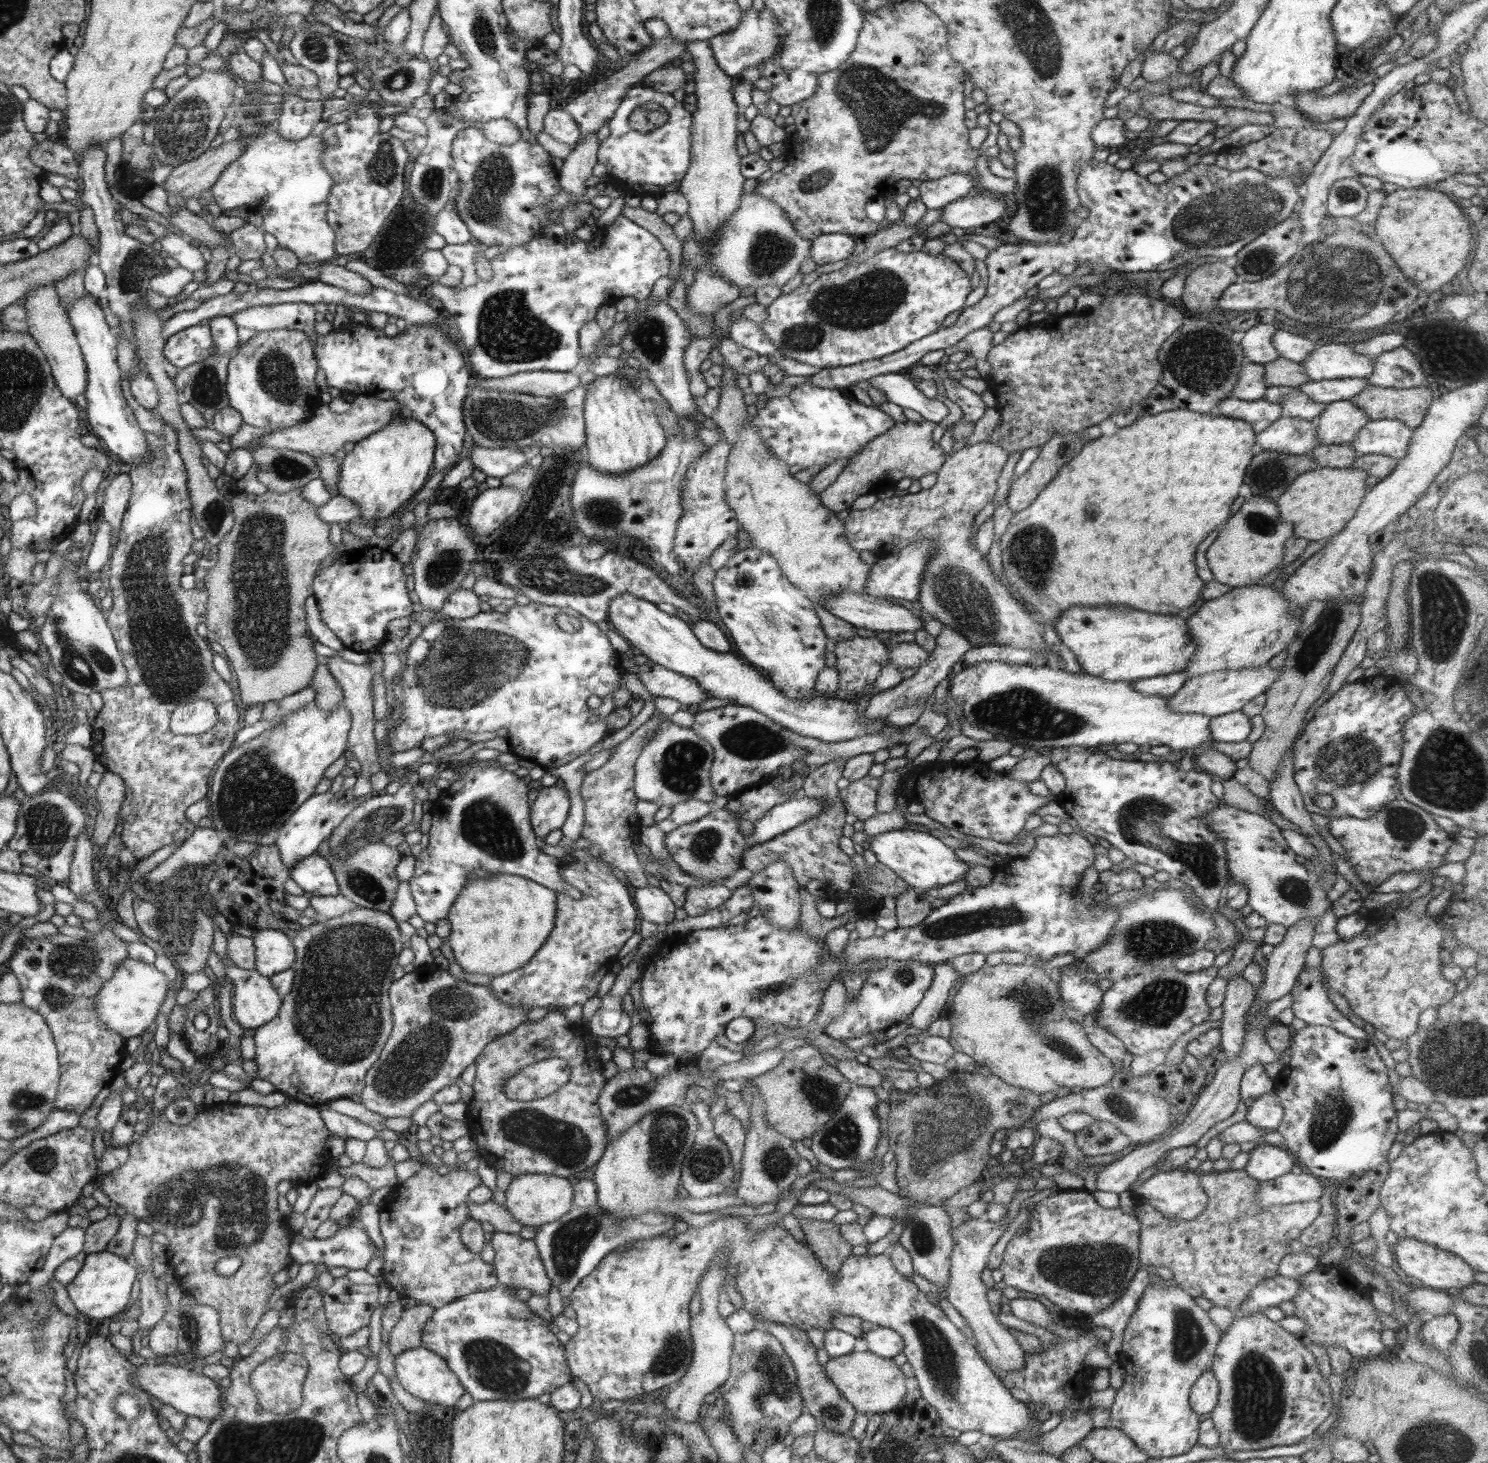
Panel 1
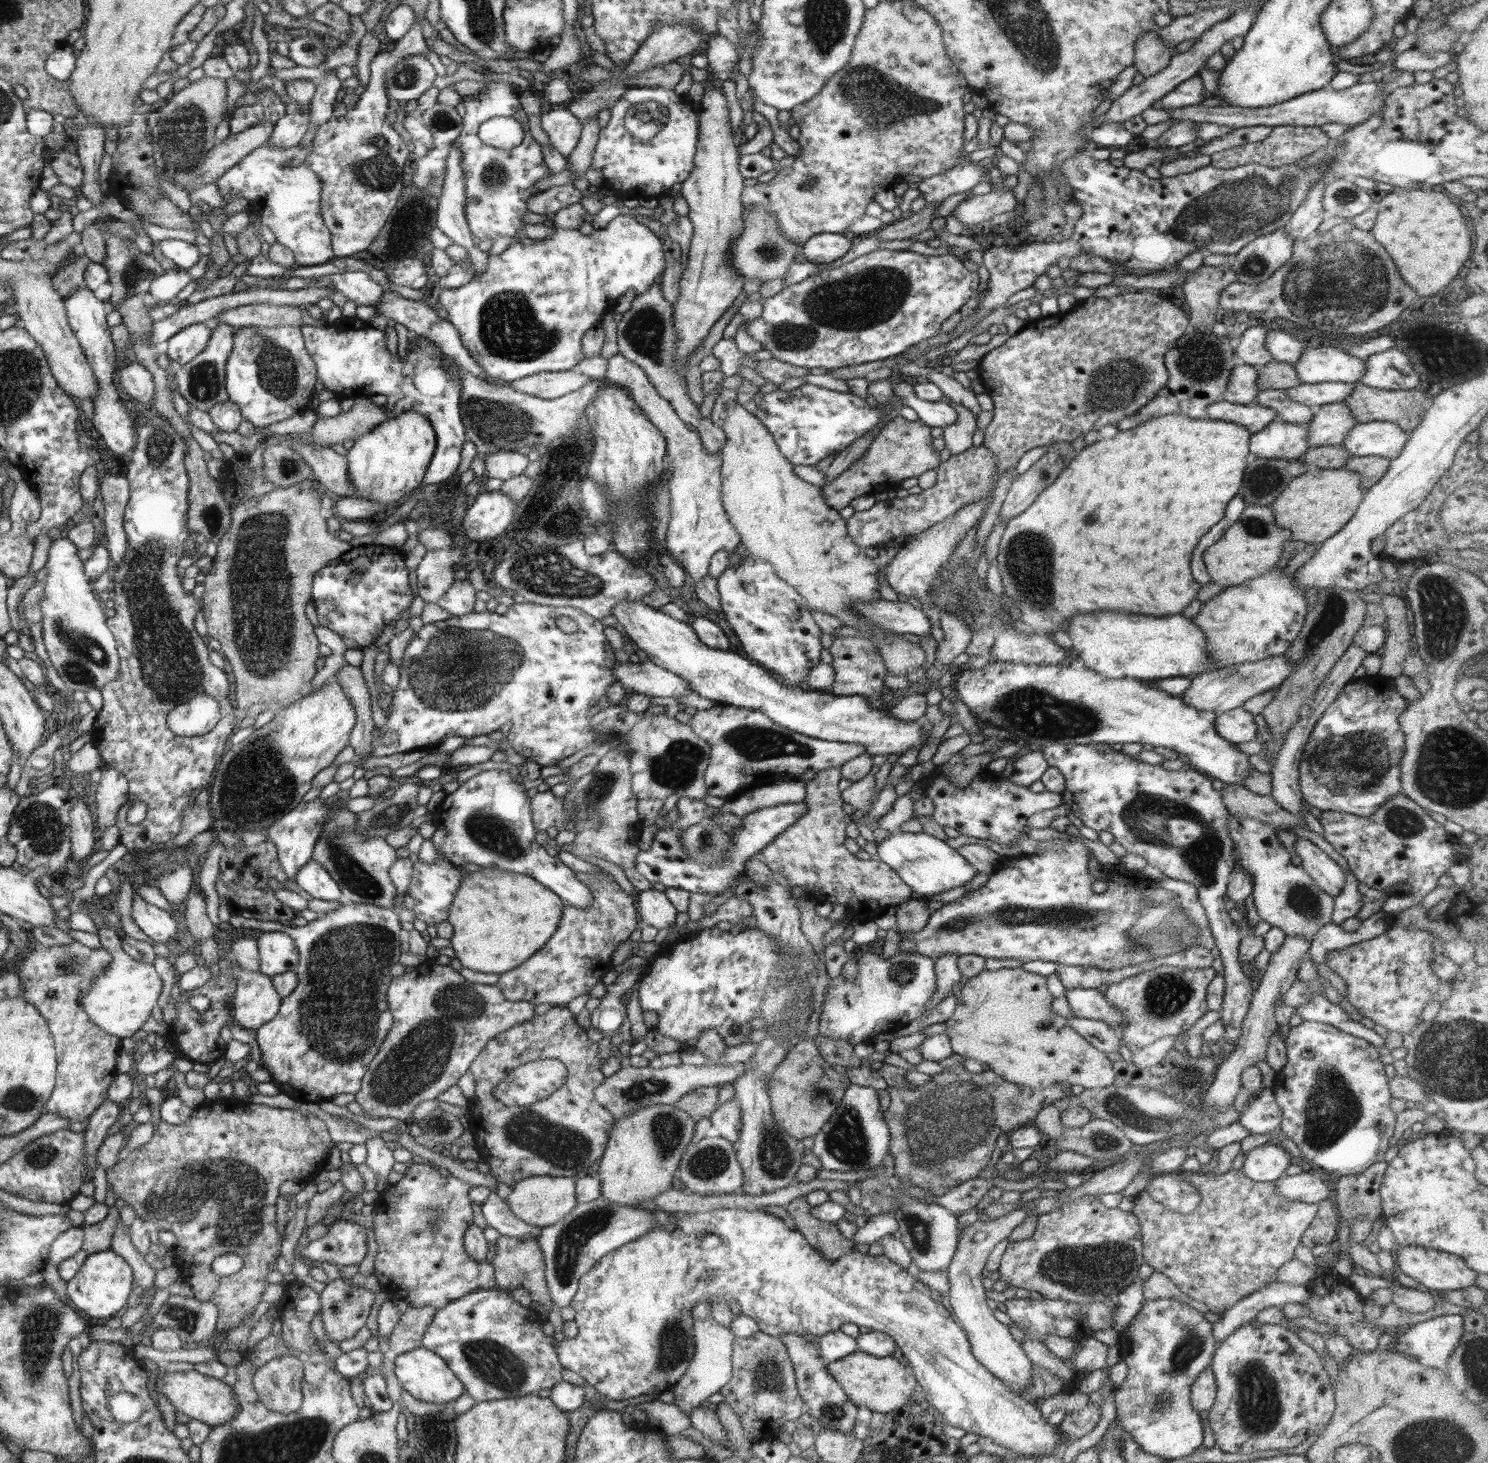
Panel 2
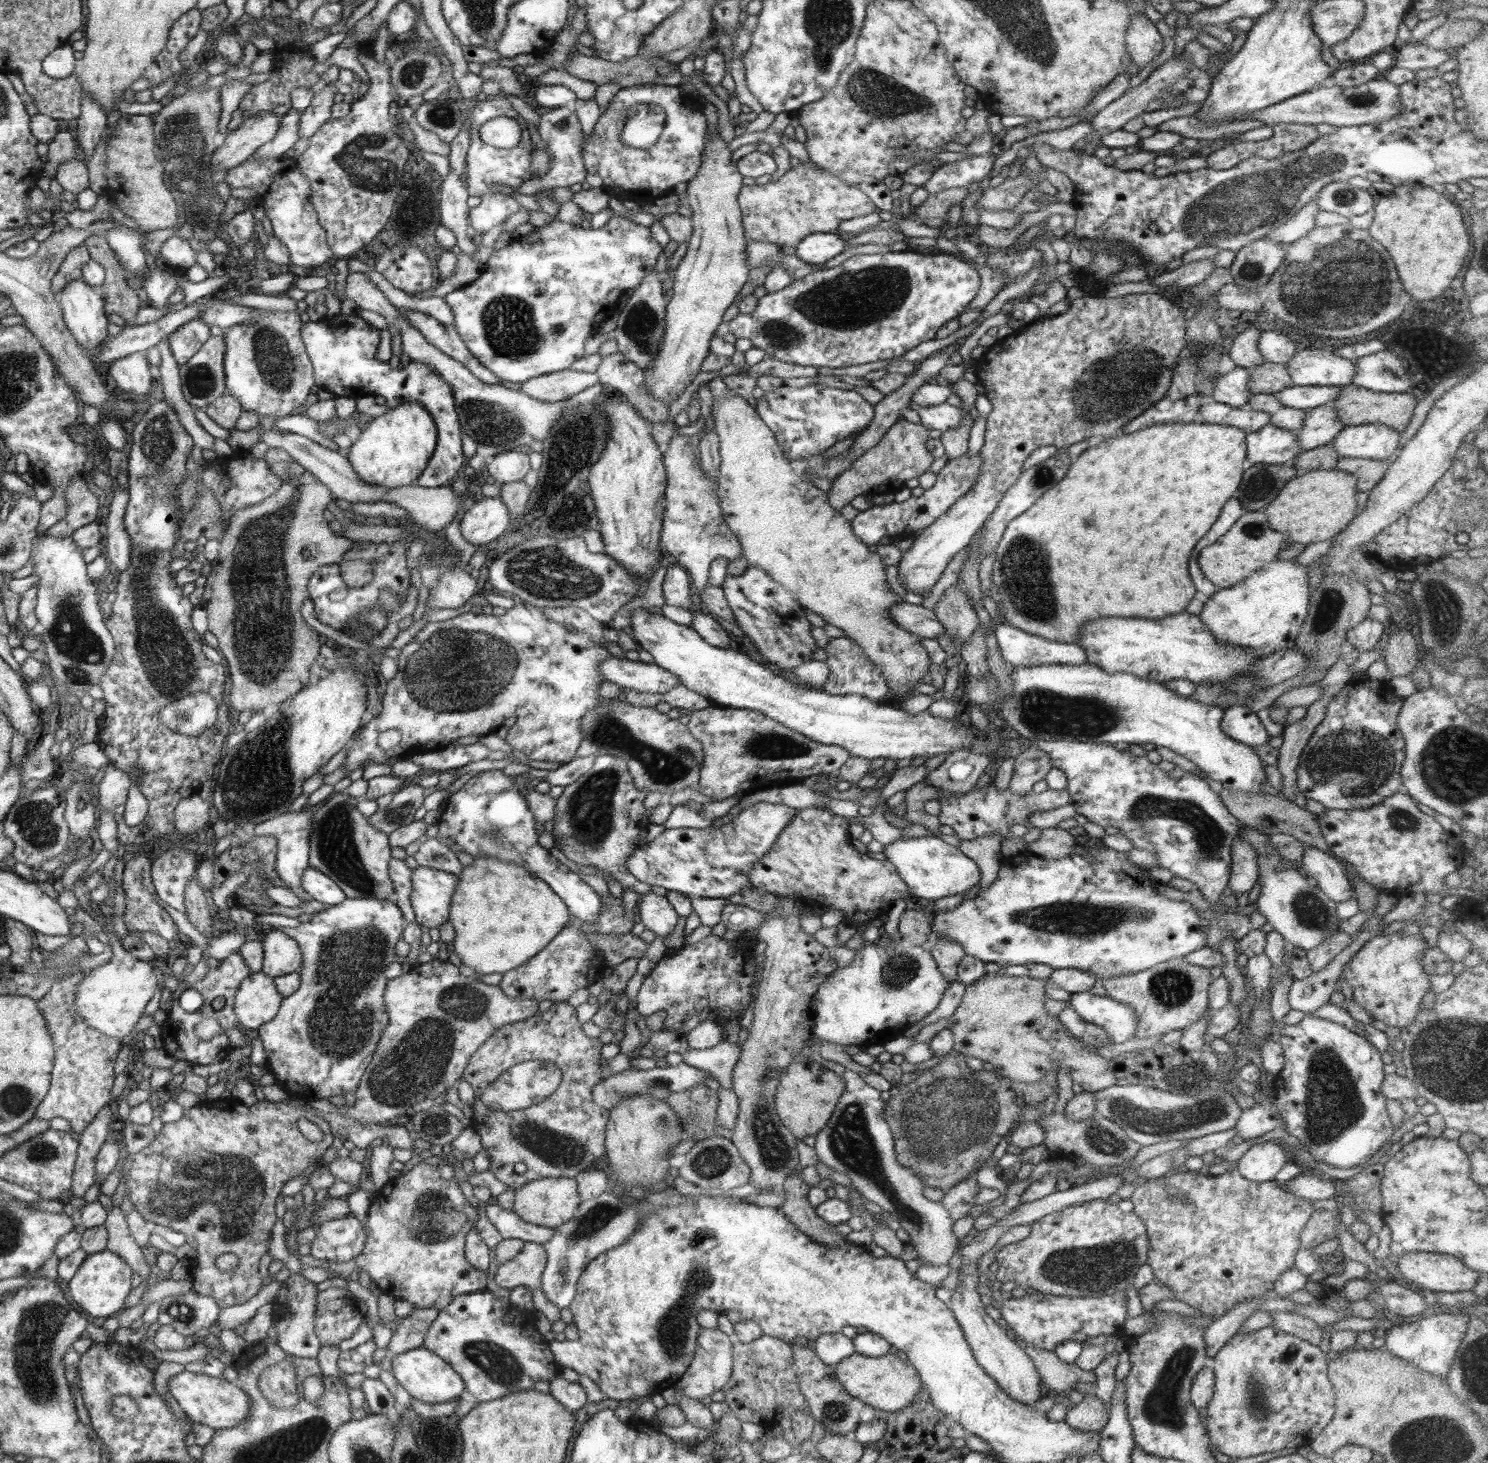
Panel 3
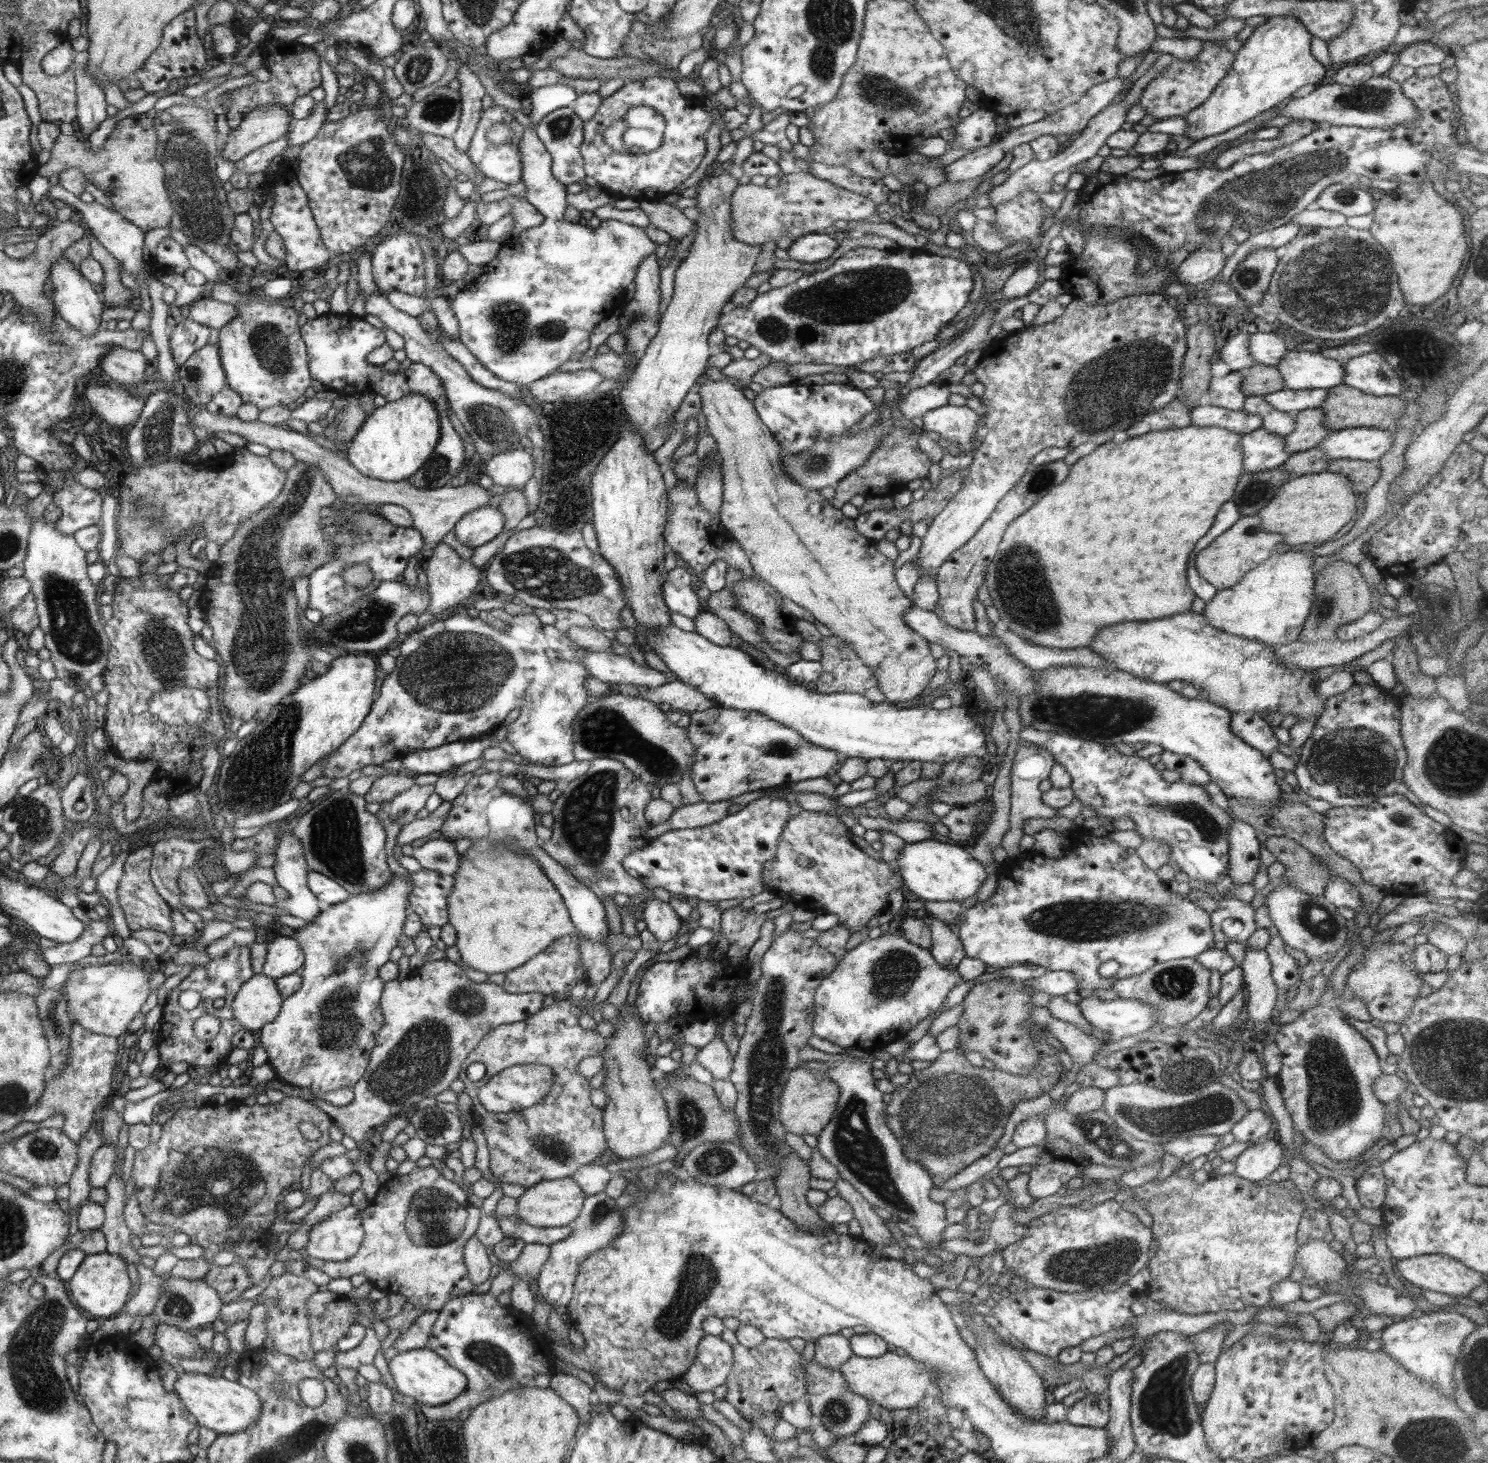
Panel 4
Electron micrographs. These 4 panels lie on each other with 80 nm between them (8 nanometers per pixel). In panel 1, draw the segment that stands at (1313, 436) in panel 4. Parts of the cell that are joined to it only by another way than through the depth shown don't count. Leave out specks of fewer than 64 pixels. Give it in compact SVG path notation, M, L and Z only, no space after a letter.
M1350 400L1329 403L1316 419L1319 444L1348 444L1369 420L1369 416Z

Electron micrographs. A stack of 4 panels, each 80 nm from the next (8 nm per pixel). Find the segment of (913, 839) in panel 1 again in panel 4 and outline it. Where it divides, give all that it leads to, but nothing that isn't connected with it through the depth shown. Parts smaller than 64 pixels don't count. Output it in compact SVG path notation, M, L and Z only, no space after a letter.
M938 839L922 840L916 844L904 844L896 858L900 867L902 881L912 892L914 898L921 901L960 901L973 896L988 878L984 866L970 857L959 844L940 842Z

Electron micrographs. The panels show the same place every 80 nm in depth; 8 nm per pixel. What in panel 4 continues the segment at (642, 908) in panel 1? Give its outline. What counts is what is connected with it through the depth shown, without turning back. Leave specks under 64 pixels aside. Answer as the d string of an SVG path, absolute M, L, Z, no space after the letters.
M649 897L646 900L642 918L646 922L646 930L661 942L677 939L683 923L683 919L674 912L669 902L663 902L656 897Z

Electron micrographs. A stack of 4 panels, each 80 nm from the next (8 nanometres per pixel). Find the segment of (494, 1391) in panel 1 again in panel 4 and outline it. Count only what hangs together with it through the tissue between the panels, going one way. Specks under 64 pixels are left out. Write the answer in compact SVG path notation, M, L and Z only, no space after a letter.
M466 1294L451 1299L439 1312L439 1319L431 1333L427 1348L443 1356L456 1370L467 1375L468 1390L485 1392L491 1388L497 1397L519 1386L531 1386L538 1374L553 1374L555 1356L551 1352L552 1341L537 1331L530 1315L526 1315L510 1305L500 1306L499 1301L490 1294Z

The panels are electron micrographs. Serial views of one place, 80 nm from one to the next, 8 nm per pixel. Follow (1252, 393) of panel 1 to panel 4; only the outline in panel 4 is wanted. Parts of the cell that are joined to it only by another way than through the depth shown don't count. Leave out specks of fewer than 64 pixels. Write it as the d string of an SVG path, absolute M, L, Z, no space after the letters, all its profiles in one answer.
M1232 371L1223 378L1212 377L1209 385L1211 404L1228 410L1243 410L1247 397L1240 390L1242 375L1241 371Z

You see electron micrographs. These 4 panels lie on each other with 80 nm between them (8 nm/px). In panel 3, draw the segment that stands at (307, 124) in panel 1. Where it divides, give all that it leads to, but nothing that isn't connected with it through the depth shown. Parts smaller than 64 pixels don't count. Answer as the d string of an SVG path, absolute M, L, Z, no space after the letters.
M292 107L283 116L280 132L276 133L276 136L269 143L263 144L256 150L249 160L256 159L260 161L288 152L298 142L298 125L300 125L301 115L301 112L297 108Z

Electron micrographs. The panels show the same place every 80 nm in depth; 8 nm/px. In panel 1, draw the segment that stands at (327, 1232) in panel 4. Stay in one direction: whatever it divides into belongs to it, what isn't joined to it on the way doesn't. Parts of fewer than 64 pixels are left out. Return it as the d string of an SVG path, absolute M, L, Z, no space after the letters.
M355 1226L340 1228L334 1236L320 1240L307 1239L300 1233L292 1239L291 1255L295 1262L314 1263L322 1268L340 1266L348 1270L368 1267L374 1258L374 1244L364 1229Z

